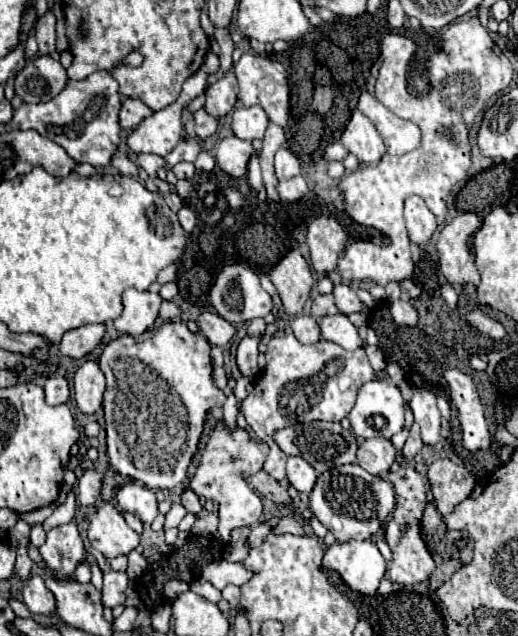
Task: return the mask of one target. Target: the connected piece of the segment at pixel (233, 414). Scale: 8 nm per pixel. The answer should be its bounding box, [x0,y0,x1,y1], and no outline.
[222,392,240,432]

